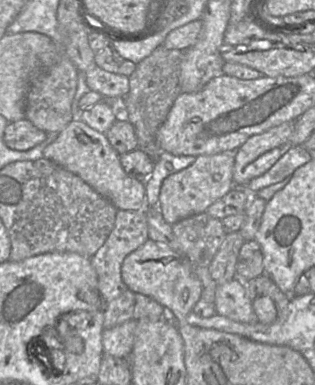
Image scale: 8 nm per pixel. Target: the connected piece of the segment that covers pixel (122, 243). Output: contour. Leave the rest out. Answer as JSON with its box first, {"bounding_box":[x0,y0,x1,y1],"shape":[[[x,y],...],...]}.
{"bounding_box":[91,210,149,329],"shape":[[[118,210],[114,228],[105,243],[91,258],[91,263],[98,277],[98,289],[104,304],[104,329],[120,325],[133,319],[135,293],[133,293],[122,279],[122,264],[124,259],[137,250],[149,239],[146,211]]]}

